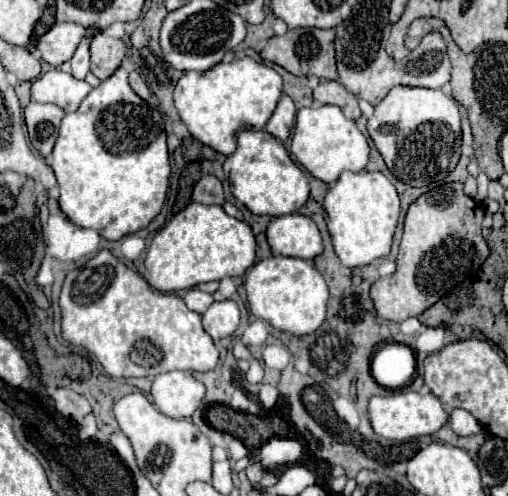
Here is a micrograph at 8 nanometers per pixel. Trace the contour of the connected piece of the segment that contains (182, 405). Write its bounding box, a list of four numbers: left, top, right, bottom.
[152,370,204,418]

